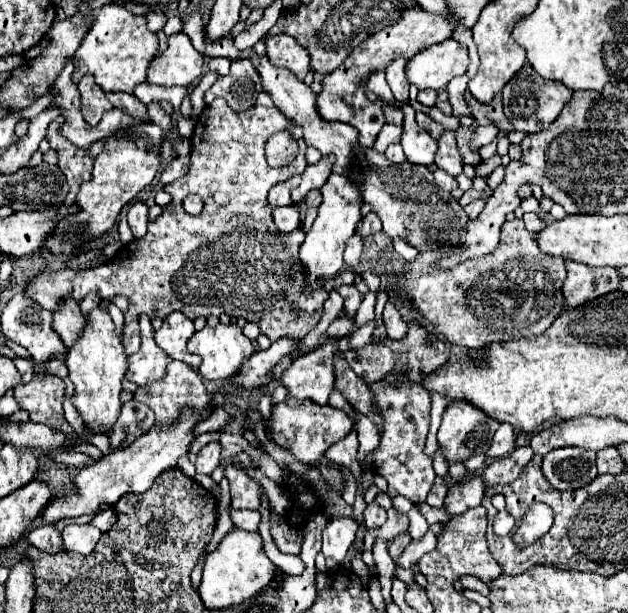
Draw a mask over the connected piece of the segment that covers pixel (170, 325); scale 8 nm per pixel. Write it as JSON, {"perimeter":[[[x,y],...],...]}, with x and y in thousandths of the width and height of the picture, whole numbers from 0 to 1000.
{"perimeter":[[[274,509],[261,519],[258,535],[248,542],[248,561],[277,587],[296,591],[303,600],[315,604],[318,581],[299,577],[296,558],[309,545],[309,529],[290,509]]]}

